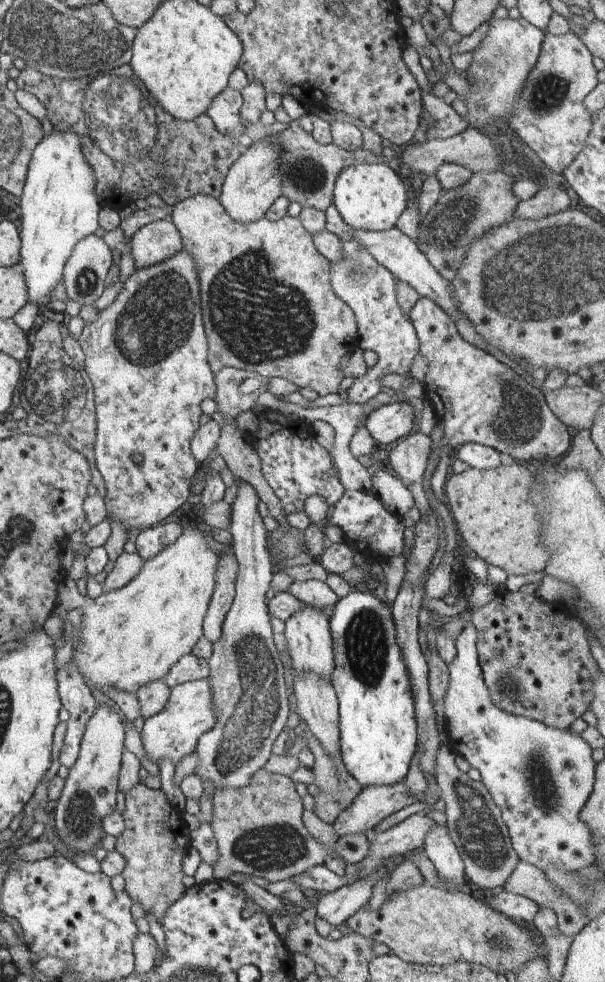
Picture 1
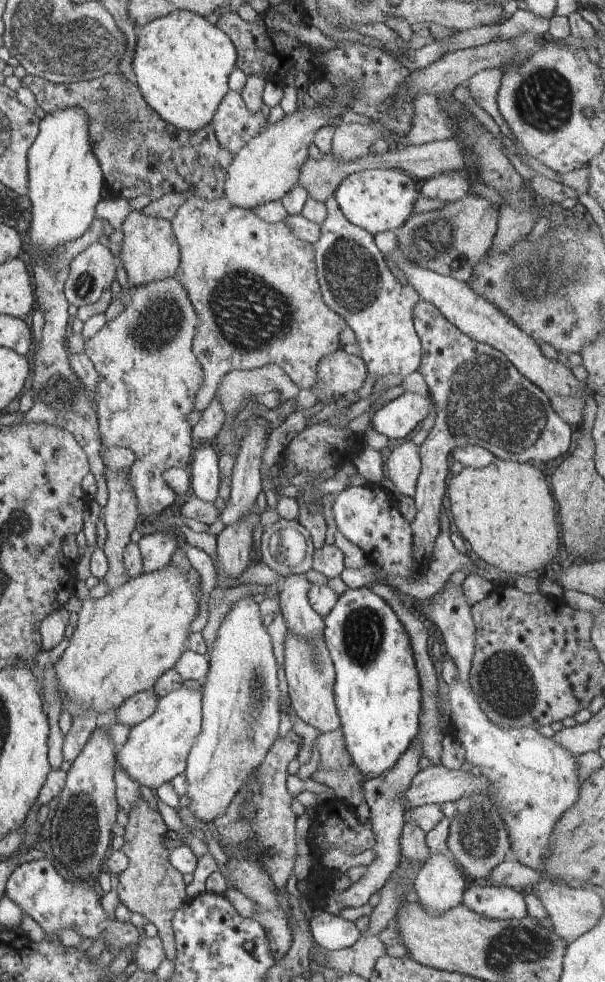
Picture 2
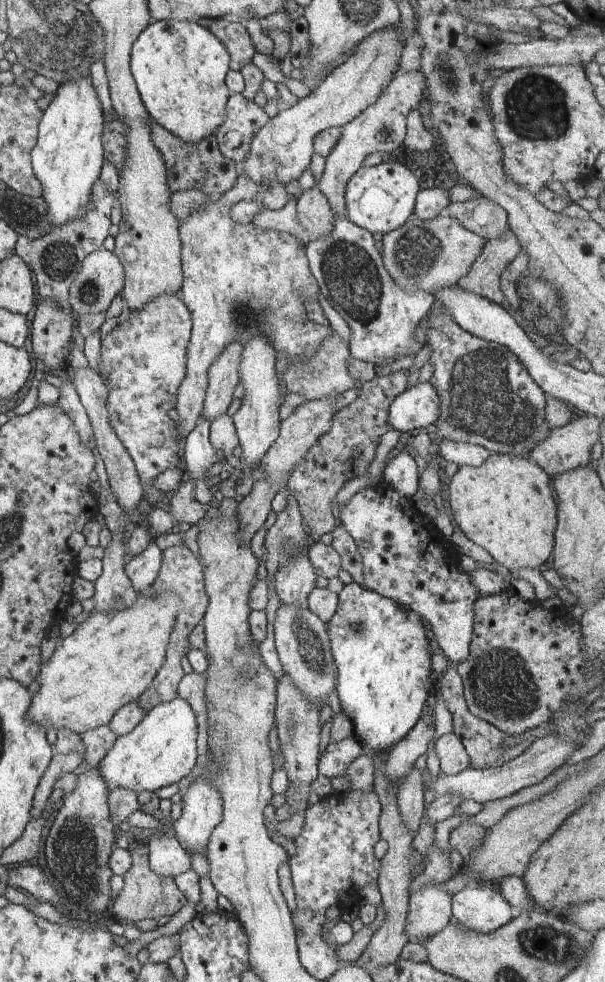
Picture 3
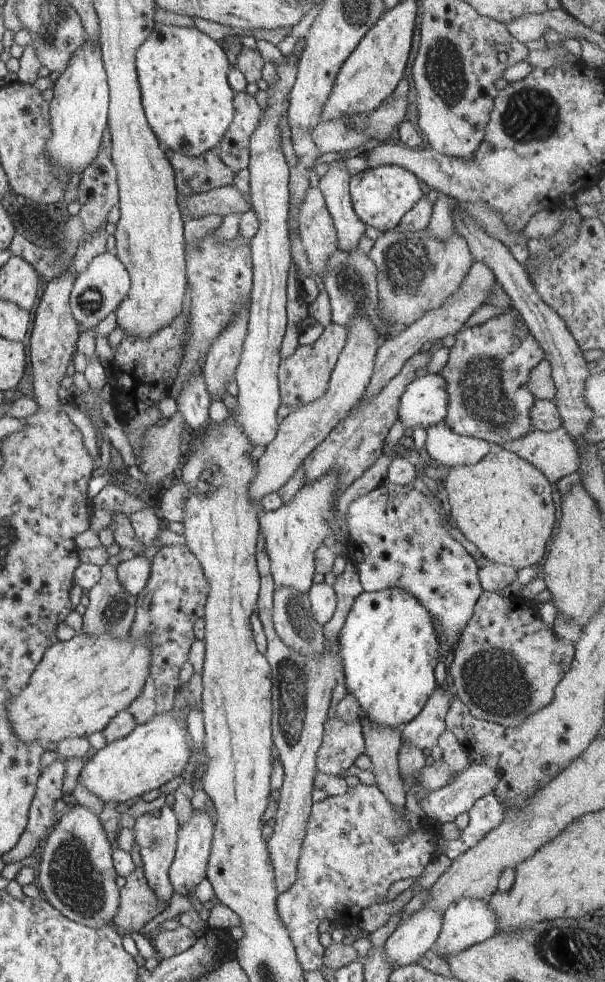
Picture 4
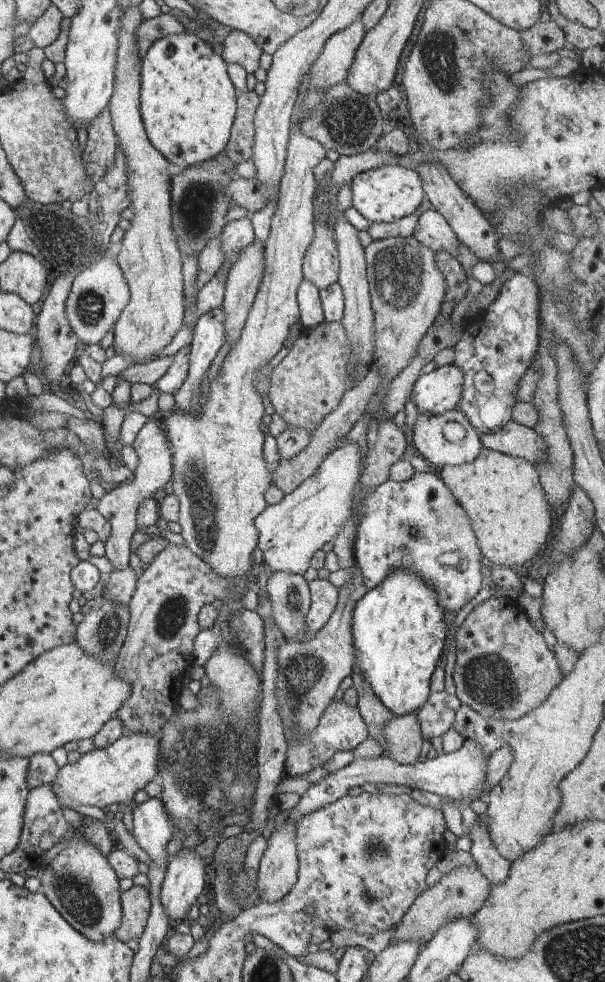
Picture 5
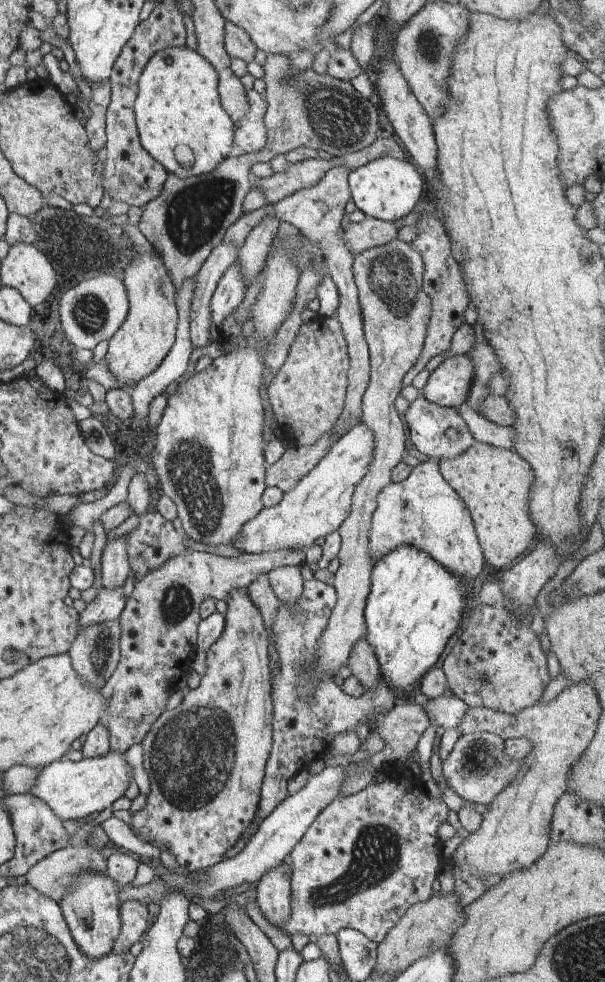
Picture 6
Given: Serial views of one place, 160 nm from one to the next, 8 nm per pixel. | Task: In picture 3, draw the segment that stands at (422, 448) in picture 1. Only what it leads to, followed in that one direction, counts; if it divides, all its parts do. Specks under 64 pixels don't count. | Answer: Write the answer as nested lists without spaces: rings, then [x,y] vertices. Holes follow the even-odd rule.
[[[405,450],[399,452],[386,462],[383,470],[383,480],[399,496],[411,498],[417,492],[417,466],[412,456]]]

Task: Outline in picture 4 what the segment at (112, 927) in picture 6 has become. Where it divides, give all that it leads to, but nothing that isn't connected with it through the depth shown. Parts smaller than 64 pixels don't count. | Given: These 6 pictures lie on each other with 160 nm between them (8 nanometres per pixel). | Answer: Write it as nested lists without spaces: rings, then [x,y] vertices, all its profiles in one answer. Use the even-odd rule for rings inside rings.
[[[78,804],[73,805],[71,812],[62,814],[45,838],[45,846],[43,846],[37,870],[41,896],[57,912],[73,922],[92,929],[100,929],[102,926],[111,924],[119,902],[119,888],[115,885],[117,874],[112,865],[113,847],[114,843],[107,840],[98,817]]]

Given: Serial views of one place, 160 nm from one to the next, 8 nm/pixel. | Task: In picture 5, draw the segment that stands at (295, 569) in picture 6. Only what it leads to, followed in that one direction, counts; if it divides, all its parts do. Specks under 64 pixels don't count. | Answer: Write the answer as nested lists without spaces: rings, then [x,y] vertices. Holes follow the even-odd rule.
[[[271,572],[266,578],[265,593],[272,606],[272,619],[285,640],[309,640],[304,626],[304,618],[310,605],[308,582],[295,573]]]

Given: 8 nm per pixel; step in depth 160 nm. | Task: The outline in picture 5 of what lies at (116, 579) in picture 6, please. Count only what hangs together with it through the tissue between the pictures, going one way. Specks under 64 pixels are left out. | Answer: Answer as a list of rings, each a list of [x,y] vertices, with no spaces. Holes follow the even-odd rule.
[[[151,419],[147,420],[130,444],[138,458],[137,467],[132,472],[133,480],[128,485],[113,488],[104,494],[95,506],[97,513],[109,521],[110,532],[104,542],[104,556],[113,571],[122,571],[128,567],[129,541],[136,529],[136,509],[138,504],[151,497],[155,490],[167,488],[171,478],[171,453],[163,430]]]

